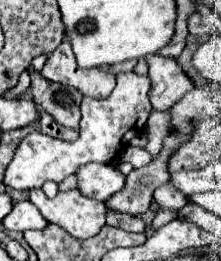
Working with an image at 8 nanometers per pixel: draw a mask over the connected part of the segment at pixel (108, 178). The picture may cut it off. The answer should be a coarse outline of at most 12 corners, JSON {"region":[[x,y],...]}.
{"region":[[109,164],[77,168],[79,192],[105,202],[125,176]]}

